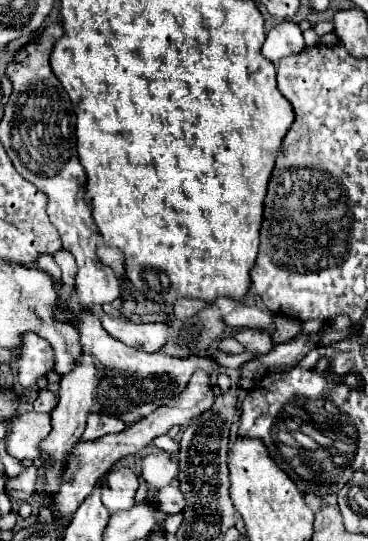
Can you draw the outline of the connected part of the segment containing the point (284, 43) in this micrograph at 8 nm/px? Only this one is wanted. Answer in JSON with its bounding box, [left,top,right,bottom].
[262,22,304,62]

